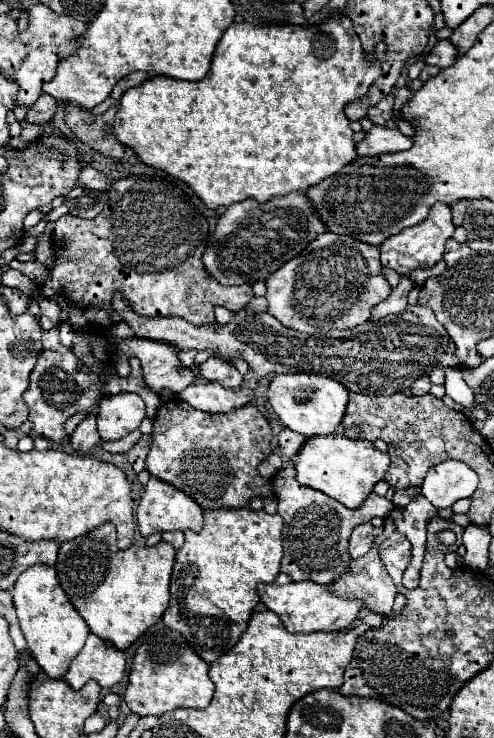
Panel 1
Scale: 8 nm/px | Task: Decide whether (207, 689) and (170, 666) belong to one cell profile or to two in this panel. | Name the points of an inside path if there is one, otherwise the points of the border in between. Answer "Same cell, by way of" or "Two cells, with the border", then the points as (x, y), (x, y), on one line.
Same cell, by way of (205, 689)

